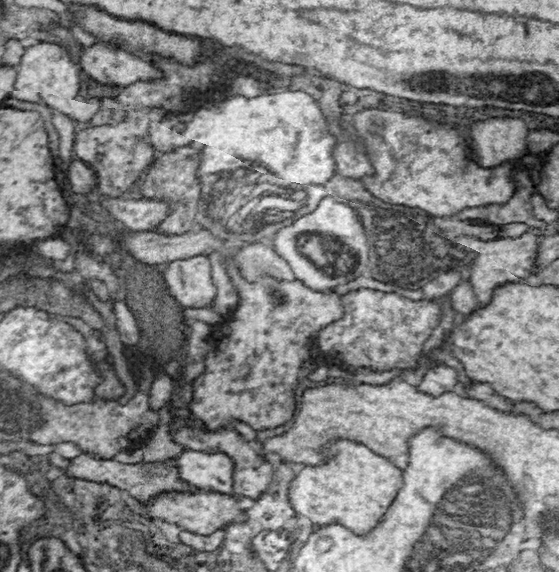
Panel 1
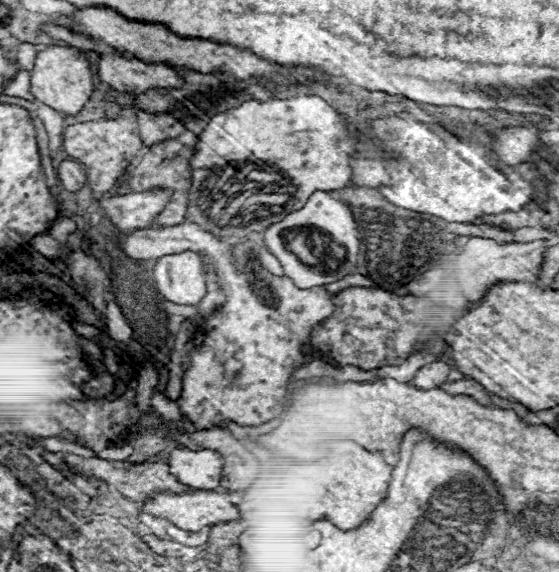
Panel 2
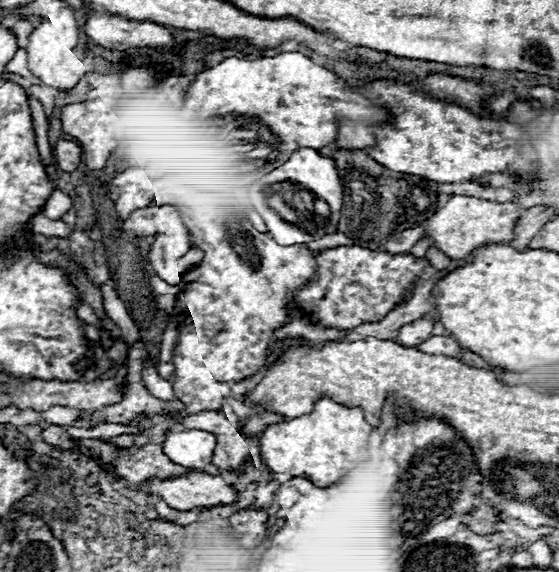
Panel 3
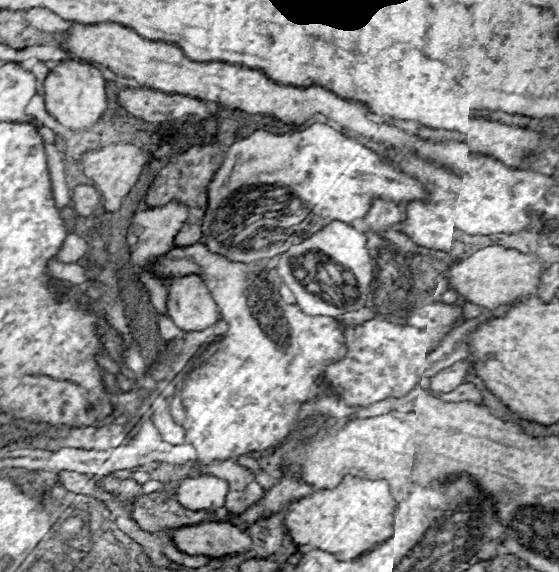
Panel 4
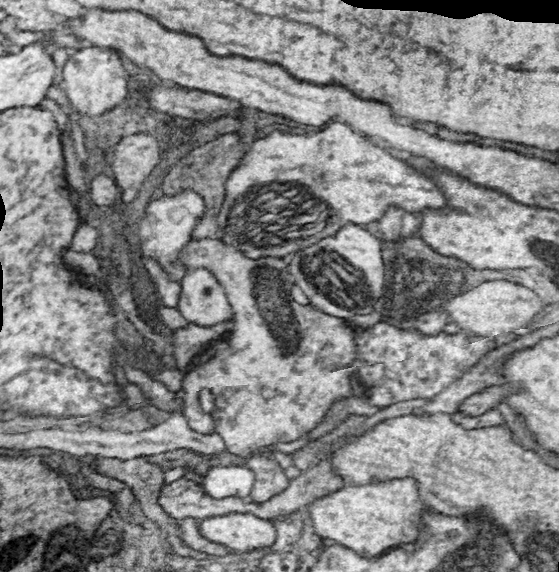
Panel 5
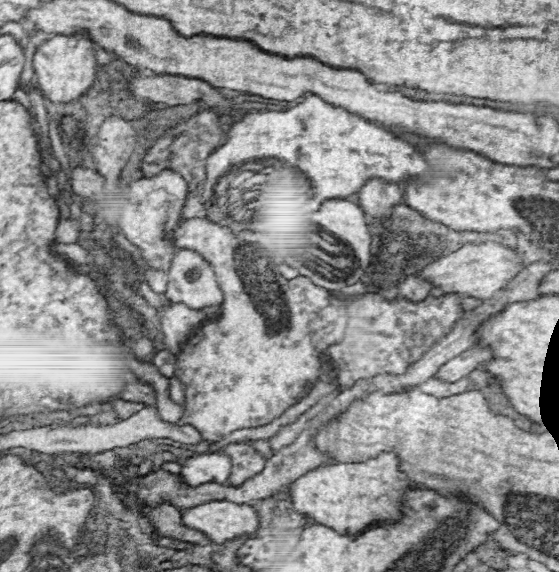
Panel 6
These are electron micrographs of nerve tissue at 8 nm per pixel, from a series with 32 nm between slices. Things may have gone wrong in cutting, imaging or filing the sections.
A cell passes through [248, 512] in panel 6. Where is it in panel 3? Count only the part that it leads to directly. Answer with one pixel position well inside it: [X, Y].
[196, 492]

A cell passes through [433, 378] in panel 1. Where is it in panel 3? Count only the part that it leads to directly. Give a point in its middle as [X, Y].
[411, 335]

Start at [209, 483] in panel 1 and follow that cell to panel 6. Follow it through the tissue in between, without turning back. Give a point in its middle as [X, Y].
[207, 468]

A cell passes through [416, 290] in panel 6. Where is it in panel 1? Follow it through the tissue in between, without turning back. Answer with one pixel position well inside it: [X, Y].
[444, 285]

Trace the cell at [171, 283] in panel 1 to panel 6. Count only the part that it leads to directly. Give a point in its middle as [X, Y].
[192, 281]

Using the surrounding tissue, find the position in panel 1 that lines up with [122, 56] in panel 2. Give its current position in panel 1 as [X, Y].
[109, 52]

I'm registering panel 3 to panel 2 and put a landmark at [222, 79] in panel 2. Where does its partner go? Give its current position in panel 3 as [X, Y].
[205, 34]

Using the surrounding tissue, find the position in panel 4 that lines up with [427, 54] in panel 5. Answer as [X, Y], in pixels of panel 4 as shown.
[407, 50]

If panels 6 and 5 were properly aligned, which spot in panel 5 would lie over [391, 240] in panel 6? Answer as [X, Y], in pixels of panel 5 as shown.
[408, 274]

